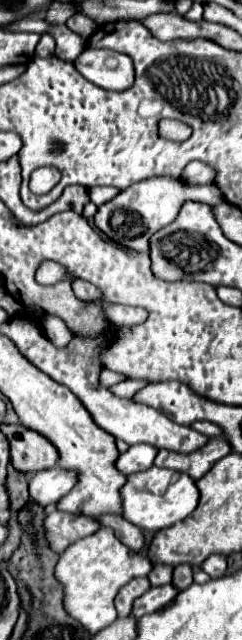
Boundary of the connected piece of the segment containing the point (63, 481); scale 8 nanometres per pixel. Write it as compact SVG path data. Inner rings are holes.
M59 466L35 472L29 482L29 498L45 508L63 498L75 486L75 480L77 480L75 472L63 470Z

